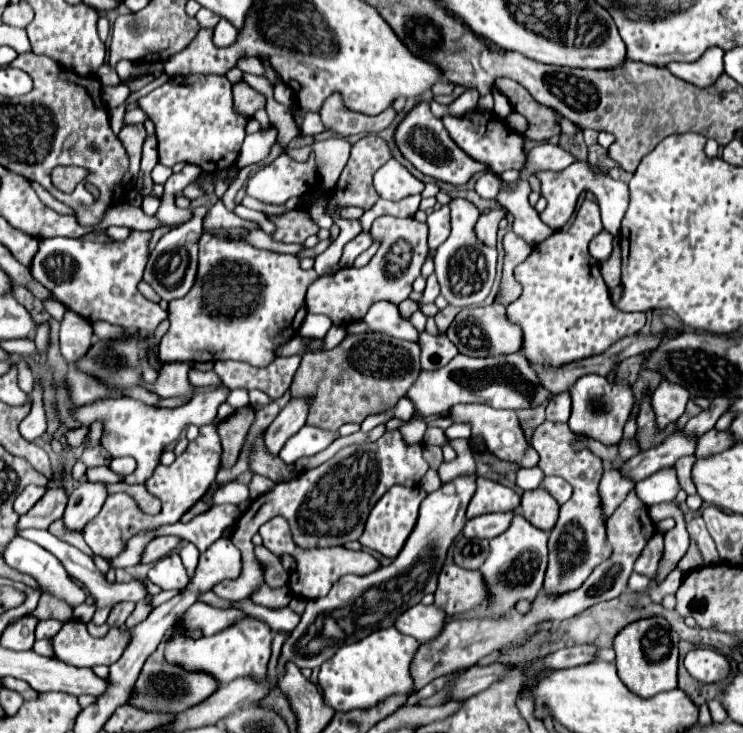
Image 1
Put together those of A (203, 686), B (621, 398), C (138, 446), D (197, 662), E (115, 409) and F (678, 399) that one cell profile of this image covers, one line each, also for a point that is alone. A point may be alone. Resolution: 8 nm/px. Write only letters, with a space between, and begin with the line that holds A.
A
B
C E
D
F

